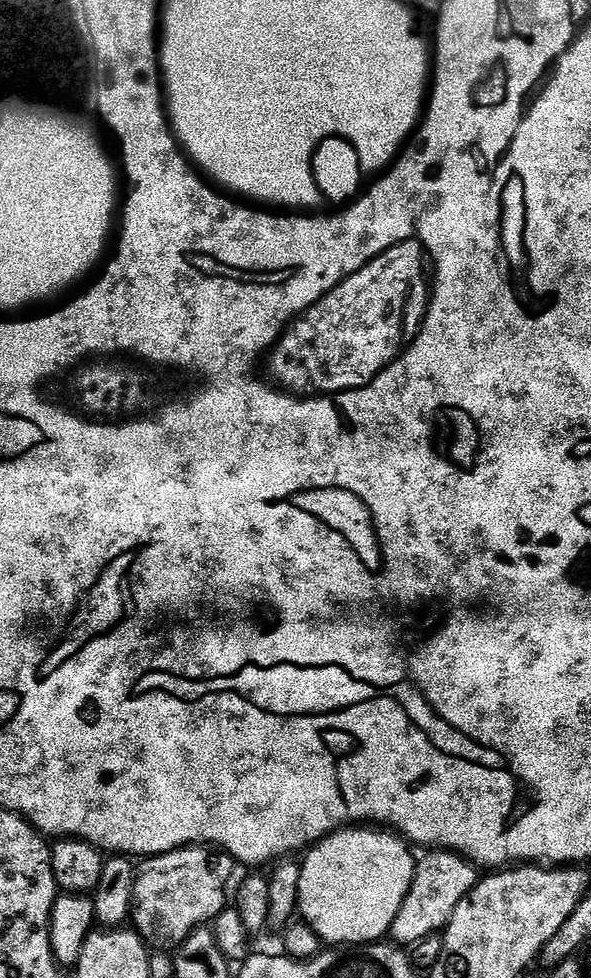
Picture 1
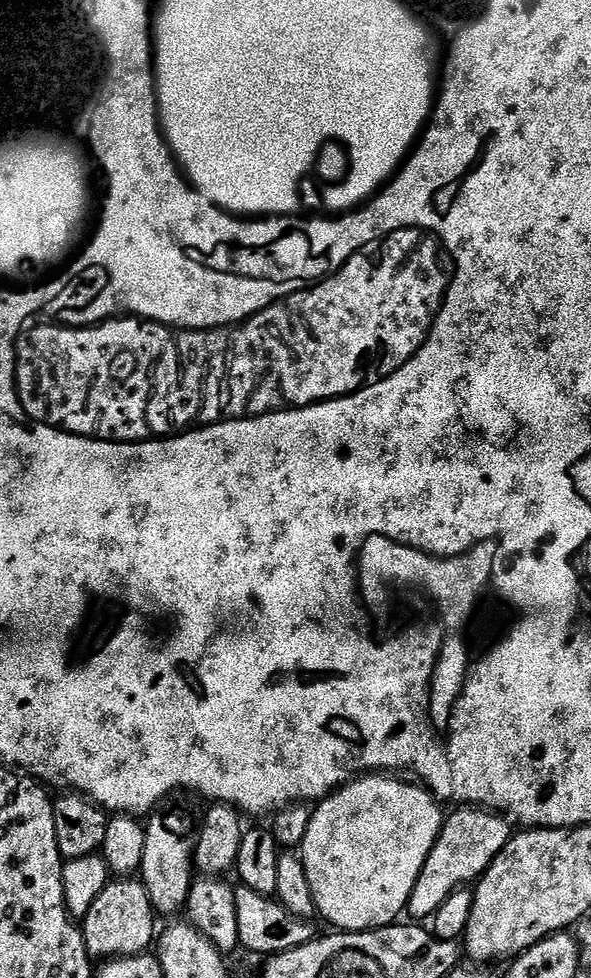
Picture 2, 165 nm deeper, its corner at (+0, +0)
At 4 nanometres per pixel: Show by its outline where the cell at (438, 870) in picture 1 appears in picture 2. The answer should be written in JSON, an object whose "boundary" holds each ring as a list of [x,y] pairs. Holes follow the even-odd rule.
{"boundary":[[[456,806],[451,811],[445,815],[442,830],[408,899],[407,915],[416,922],[432,918],[452,894],[479,880],[514,835],[513,825],[495,811],[479,806]]]}

